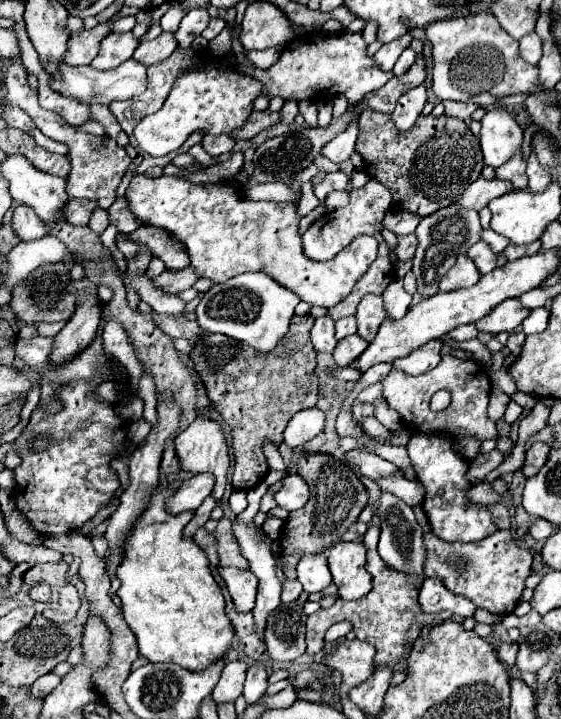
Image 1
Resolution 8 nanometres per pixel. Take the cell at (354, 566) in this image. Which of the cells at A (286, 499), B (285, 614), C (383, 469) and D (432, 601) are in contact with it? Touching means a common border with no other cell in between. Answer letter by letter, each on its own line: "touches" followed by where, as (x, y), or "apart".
A: apart
B: apart
C: apart
D: apart

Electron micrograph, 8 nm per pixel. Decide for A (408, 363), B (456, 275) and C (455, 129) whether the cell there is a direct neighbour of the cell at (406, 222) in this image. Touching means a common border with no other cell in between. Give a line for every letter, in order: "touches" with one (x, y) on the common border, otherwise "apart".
A: apart
B: apart
C: touches (408, 211)

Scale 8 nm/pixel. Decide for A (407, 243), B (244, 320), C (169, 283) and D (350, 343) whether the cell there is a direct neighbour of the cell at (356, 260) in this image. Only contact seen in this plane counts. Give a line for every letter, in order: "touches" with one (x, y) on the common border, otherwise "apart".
A: apart
B: touches (268, 275)
C: touches (196, 269)
D: apart

